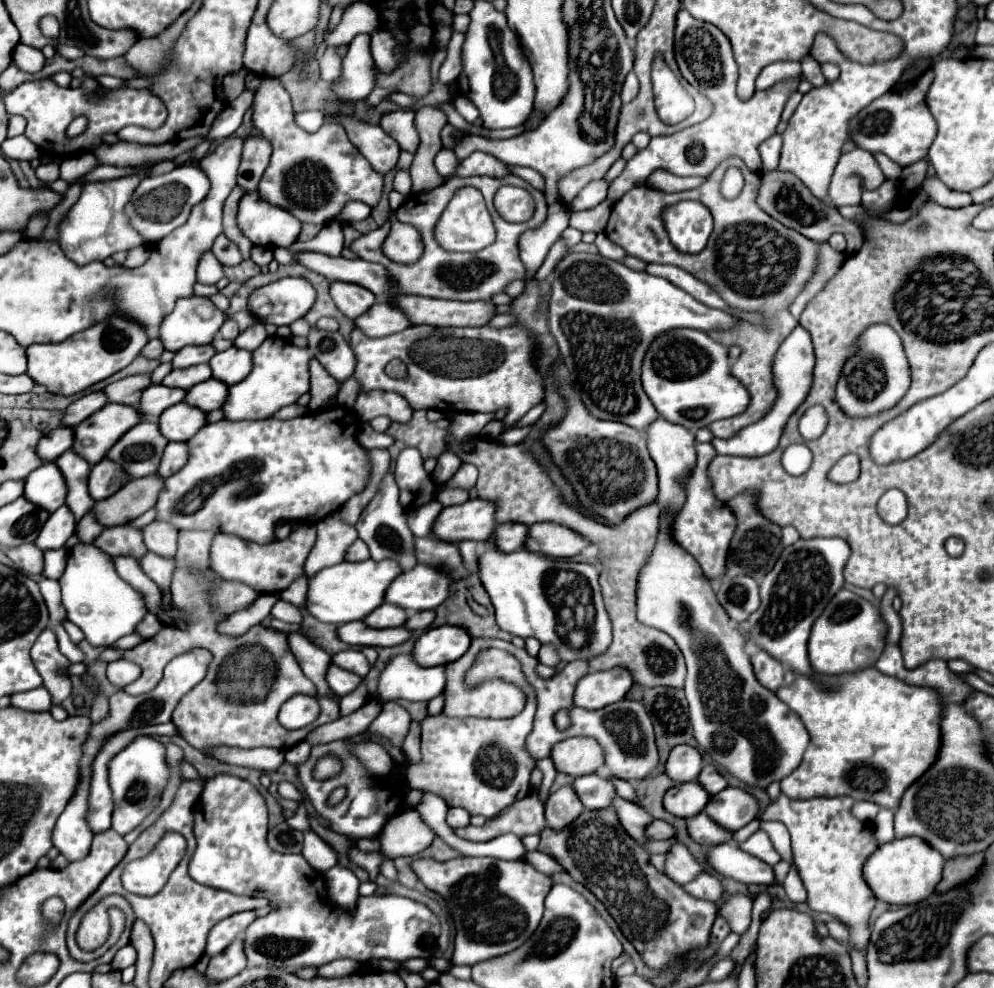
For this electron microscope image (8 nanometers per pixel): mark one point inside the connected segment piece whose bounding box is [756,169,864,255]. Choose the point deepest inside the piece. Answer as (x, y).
(782, 195)

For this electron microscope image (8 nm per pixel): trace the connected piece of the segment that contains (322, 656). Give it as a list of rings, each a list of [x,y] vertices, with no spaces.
[[[290,633],[288,635],[288,645],[290,645],[290,651],[294,653],[296,661],[300,663],[304,675],[316,685],[318,695],[330,697],[330,699],[338,701],[338,695],[330,689],[330,685],[326,681],[326,671],[328,671],[330,655],[324,649],[316,647],[312,641],[308,641],[300,633]]]

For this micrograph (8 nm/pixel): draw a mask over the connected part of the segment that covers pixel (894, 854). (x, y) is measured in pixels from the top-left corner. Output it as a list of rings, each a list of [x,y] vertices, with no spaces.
[[[904,837],[880,845],[866,859],[862,867],[862,877],[878,901],[890,905],[912,905],[924,901],[934,893],[934,887],[942,879],[942,865],[944,865],[944,857],[934,847],[924,843],[924,839]]]

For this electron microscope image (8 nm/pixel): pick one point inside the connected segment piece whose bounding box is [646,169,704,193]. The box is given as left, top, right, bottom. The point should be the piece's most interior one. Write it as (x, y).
(661, 179)

